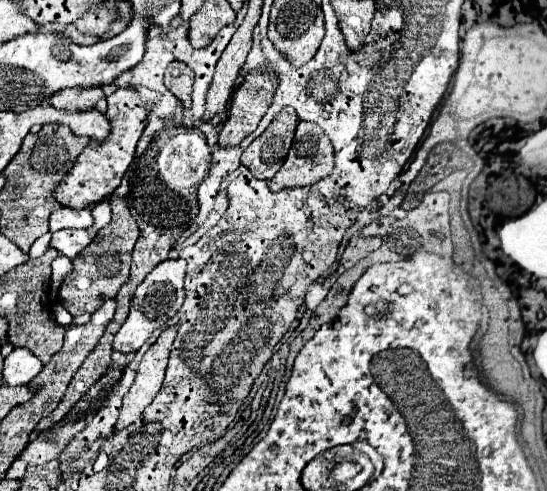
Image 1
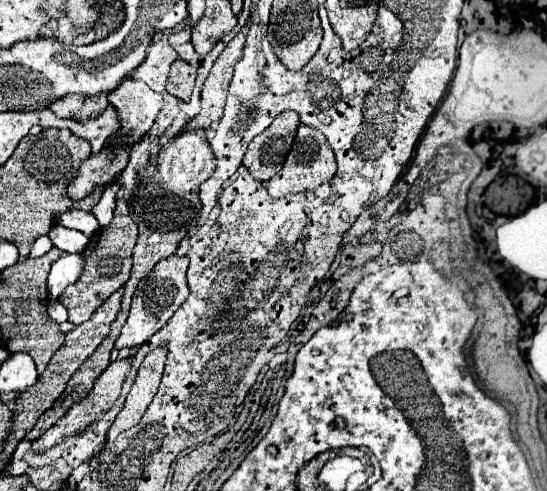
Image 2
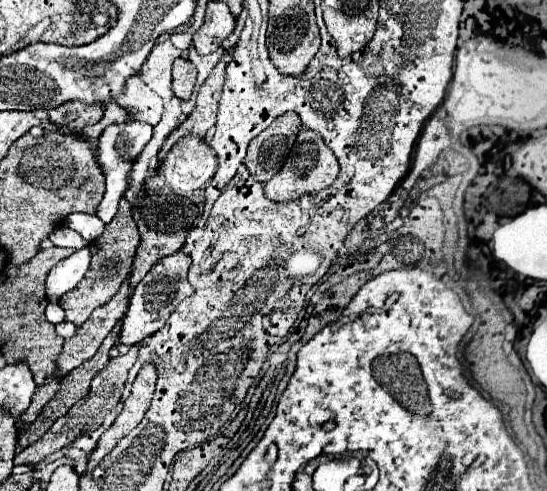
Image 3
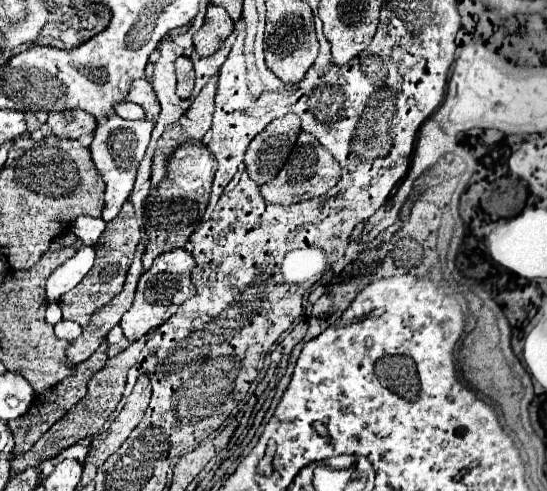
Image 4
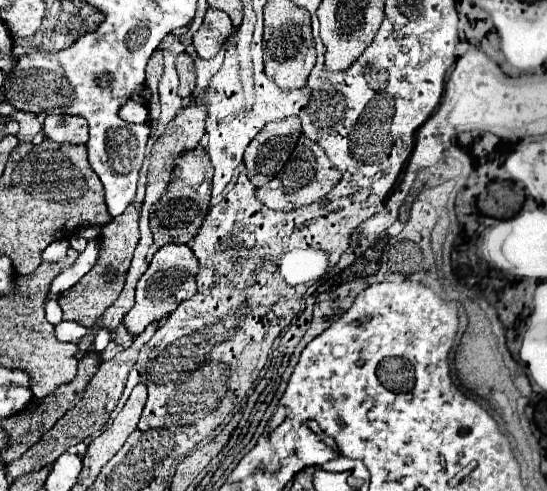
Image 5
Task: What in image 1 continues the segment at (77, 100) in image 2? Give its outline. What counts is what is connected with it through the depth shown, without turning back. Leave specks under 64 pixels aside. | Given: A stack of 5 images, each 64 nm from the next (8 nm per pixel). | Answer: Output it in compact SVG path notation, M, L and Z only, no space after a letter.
M68 88L66 92L58 92L56 96L52 96L52 100L48 100L54 108L58 110L66 110L66 112L86 112L96 108L98 100L104 98L102 88L98 90L80 90L80 88Z

